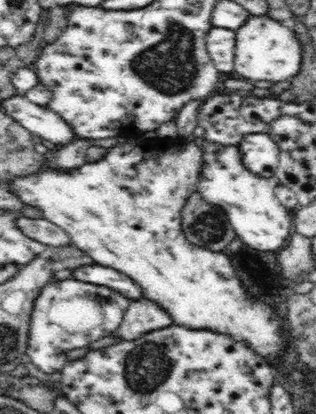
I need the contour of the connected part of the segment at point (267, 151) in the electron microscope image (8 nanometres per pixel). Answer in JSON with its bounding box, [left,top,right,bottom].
[238,134,279,178]

